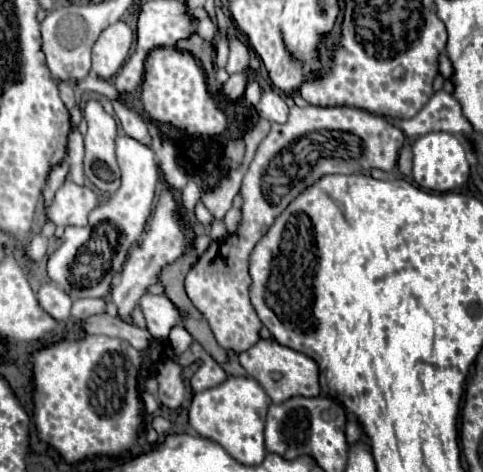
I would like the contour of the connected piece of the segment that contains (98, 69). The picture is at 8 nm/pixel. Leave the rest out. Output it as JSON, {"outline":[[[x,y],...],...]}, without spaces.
{"outline":[[[119,20],[107,26],[93,46],[91,70],[105,80],[115,76],[117,70],[123,66],[131,44],[133,44],[133,32],[125,22]]]}

